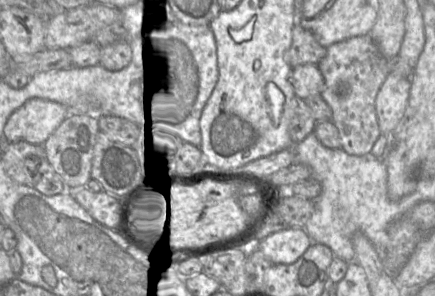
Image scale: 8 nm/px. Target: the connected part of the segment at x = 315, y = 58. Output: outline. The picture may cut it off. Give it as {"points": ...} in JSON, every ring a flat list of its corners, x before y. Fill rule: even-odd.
{"points":[[298,19,293,26,292,43,284,53,284,60,292,68,301,64,317,65,326,55,326,48,316,41,311,31,301,26]]}

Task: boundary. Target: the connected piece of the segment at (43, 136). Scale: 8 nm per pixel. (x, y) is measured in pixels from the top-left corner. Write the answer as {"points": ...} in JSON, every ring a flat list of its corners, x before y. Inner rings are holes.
{"points":[[32,98,10,115,3,136,10,143,25,141,43,145,68,115,68,109,60,103]]}

